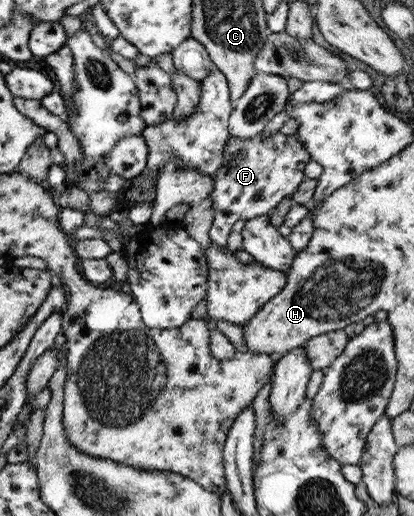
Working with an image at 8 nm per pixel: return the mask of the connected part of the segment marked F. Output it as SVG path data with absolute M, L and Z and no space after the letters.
M272 132L266 138L259 134L246 139L230 136L223 149L222 164L213 175L213 187L207 196L213 206L213 219L209 226L211 243L224 248L234 222L269 214L284 197L291 197L302 182L303 169L310 160L310 155L294 135Z

